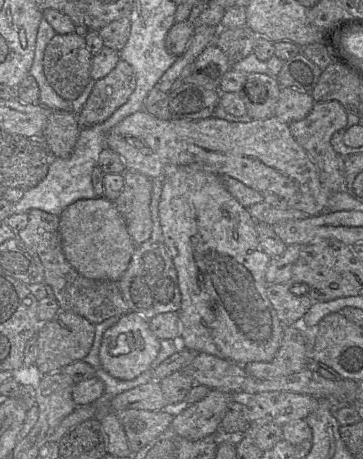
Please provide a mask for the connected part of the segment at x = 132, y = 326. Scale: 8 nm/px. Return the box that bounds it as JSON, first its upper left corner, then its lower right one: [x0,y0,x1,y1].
[99,312,160,380]

